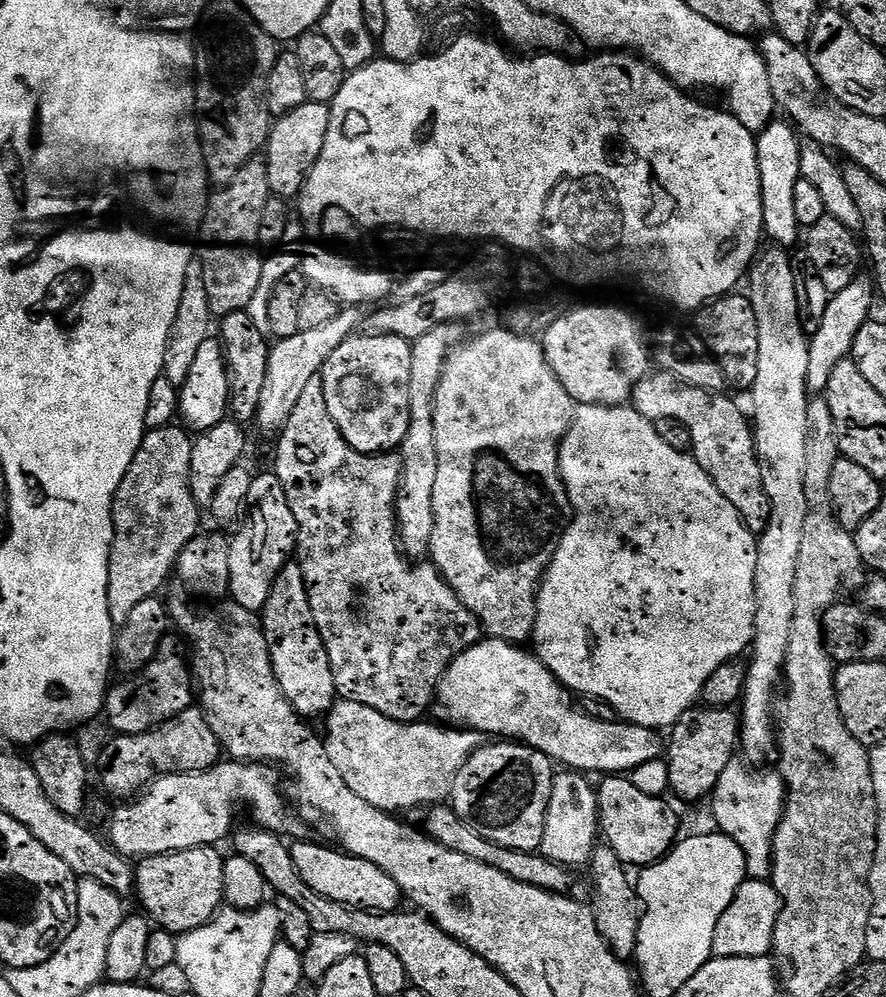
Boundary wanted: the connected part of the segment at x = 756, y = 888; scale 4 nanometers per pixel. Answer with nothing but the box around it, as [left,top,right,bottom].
[713,879,780,958]

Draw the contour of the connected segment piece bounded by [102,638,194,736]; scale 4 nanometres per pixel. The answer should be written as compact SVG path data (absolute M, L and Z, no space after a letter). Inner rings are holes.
M172 638L165 639L160 646L160 651L149 662L141 672L135 673L131 678L124 678L121 684L113 683L109 687L108 695L104 701L103 719L108 719L108 724L113 729L113 733L121 736L133 736L149 732L151 728L157 728L160 724L165 724L167 720L173 720L182 710L193 707L194 704L194 677L189 661L182 653L176 649L176 644Z

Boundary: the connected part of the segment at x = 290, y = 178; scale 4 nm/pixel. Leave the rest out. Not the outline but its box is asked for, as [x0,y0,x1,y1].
[262,102,330,201]

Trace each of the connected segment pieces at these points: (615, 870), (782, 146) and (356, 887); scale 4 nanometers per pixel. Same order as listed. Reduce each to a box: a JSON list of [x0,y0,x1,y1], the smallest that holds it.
[[590,842,640,962],[756,118,802,250],[291,842,402,912]]

